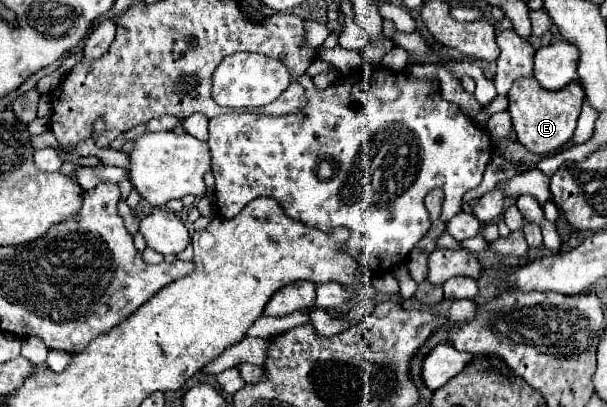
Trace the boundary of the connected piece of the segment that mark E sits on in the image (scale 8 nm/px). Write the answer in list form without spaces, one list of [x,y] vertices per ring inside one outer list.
[[[533,77],[517,79],[509,91],[509,113],[513,121],[513,129],[519,137],[519,143],[527,147],[531,153],[555,153],[563,147],[577,127],[577,117],[581,113],[581,105],[585,99],[585,91],[577,81],[571,81],[567,87],[559,91],[543,89]]]

